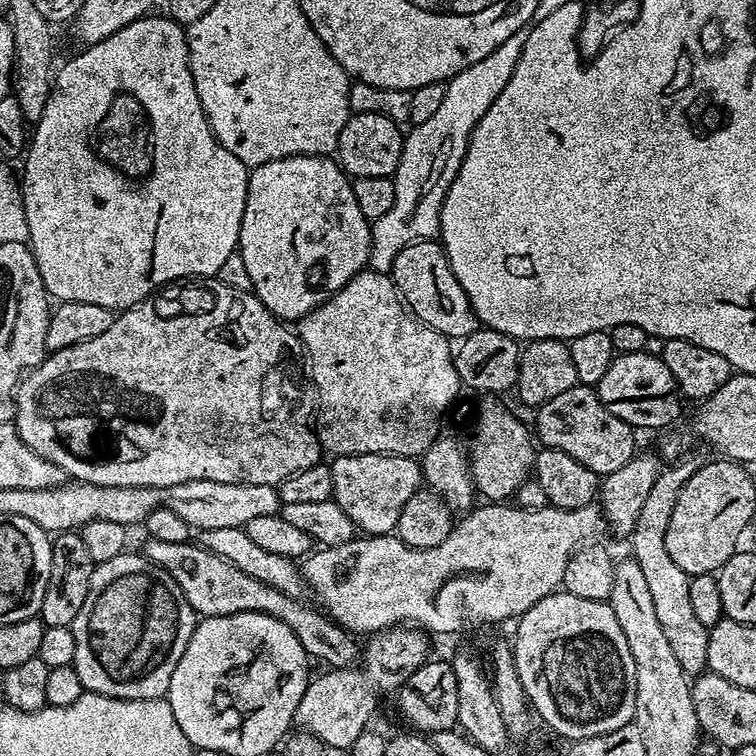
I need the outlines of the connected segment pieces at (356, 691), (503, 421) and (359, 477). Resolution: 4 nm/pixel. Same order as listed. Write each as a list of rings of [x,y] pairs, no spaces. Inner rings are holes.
[[[397,626],[395,628],[385,628],[383,632],[378,632],[367,637],[368,645],[365,643],[362,648],[362,665],[350,668],[334,668],[324,670],[321,676],[313,675],[309,679],[306,690],[302,694],[302,702],[298,702],[294,724],[297,729],[314,734],[329,749],[343,748],[348,750],[357,741],[358,736],[369,727],[372,715],[376,712],[376,703],[380,700],[383,692],[395,693],[408,681],[410,674],[418,670],[429,659],[428,640],[421,629],[415,626]]]
[[[484,398],[476,408],[476,425],[472,428],[472,437],[466,440],[466,455],[469,459],[469,471],[472,474],[472,483],[475,491],[484,495],[488,502],[504,502],[513,497],[524,484],[525,480],[533,475],[536,463],[537,445],[534,443],[533,433],[503,404],[500,398]]]
[[[338,456],[331,461],[332,499],[346,512],[361,533],[369,536],[387,536],[395,533],[402,506],[413,494],[421,491],[422,468],[411,456]]]

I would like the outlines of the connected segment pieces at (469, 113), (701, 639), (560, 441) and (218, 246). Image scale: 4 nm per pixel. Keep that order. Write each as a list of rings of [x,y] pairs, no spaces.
[[[520,28],[514,34],[510,34],[510,38],[506,38],[506,42],[502,42],[502,46],[498,46],[498,50],[486,54],[486,58],[474,62],[474,66],[466,66],[466,70],[453,76],[444,84],[442,103],[438,105],[438,111],[426,122],[415,125],[411,129],[413,132],[404,136],[402,154],[398,158],[396,174],[392,177],[394,206],[390,206],[390,211],[386,215],[371,221],[370,224],[372,249],[368,262],[371,271],[381,274],[391,273],[394,258],[402,249],[419,240],[436,240],[439,237],[442,202],[450,190],[450,182],[454,182],[454,178],[462,166],[462,158],[468,149],[474,126],[478,126],[482,114],[486,114],[486,110],[490,110],[490,106],[494,106],[494,98],[498,98],[498,94],[502,94],[502,86],[506,86],[506,82],[510,82],[510,74],[514,74],[514,66],[518,66],[518,58],[522,58],[522,46],[526,46],[527,37],[528,28]]]
[[[682,456],[672,462],[677,462],[677,464],[672,464],[669,468],[667,465],[661,471],[658,482],[654,482],[654,486],[650,489],[650,495],[646,497],[644,505],[642,505],[642,514],[638,514],[638,522],[634,522],[634,530],[630,537],[630,543],[632,543],[630,556],[631,559],[638,562],[638,566],[642,566],[642,574],[646,577],[646,586],[650,589],[654,610],[658,614],[658,623],[662,625],[662,630],[666,634],[666,642],[670,642],[670,650],[674,650],[674,658],[678,658],[678,666],[682,666],[682,670],[687,672],[689,677],[695,678],[701,675],[708,666],[706,646],[708,645],[709,628],[702,626],[702,622],[698,622],[694,609],[691,608],[690,578],[684,573],[682,566],[675,564],[674,558],[670,558],[670,554],[666,550],[666,529],[670,526],[670,514],[674,514],[674,506],[678,503],[678,494],[682,490],[682,486],[704,465],[706,460],[705,457],[700,456]]]
[[[577,386],[565,390],[564,393],[550,398],[550,402],[539,405],[535,412],[535,439],[543,447],[570,454],[570,458],[582,462],[582,466],[586,466],[586,470],[590,470],[598,478],[614,474],[614,470],[626,466],[626,462],[630,462],[638,451],[637,433],[632,425],[622,422],[622,418],[606,410],[595,387]]]
[[[147,14],[130,22],[116,33],[110,34],[104,41],[87,45],[83,49],[85,52],[78,53],[61,68],[59,65],[52,81],[52,92],[48,95],[46,110],[42,110],[42,118],[31,129],[30,143],[22,160],[22,195],[28,223],[28,244],[49,297],[57,301],[90,302],[94,306],[127,310],[173,282],[215,277],[222,270],[222,262],[226,262],[226,258],[230,258],[237,251],[242,214],[246,210],[250,169],[248,165],[238,162],[238,158],[234,158],[234,154],[230,154],[226,146],[216,141],[216,135],[213,134],[210,122],[202,110],[202,102],[198,102],[198,90],[194,90],[194,78],[190,74],[185,25],[179,24],[167,14],[154,15]]]

